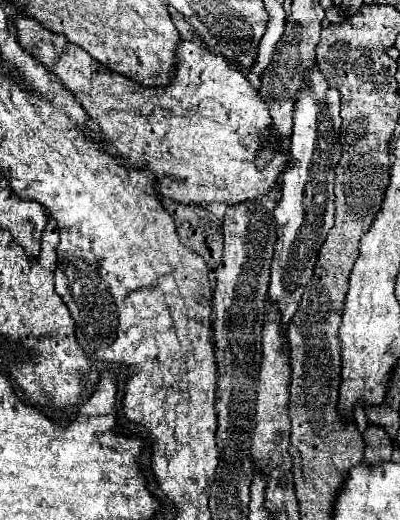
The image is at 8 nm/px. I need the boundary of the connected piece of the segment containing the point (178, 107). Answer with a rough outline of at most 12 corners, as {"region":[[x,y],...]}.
{"region":[[39,23],[19,35],[101,125],[105,149],[185,205],[269,193],[269,107],[179,43],[143,87]]}

